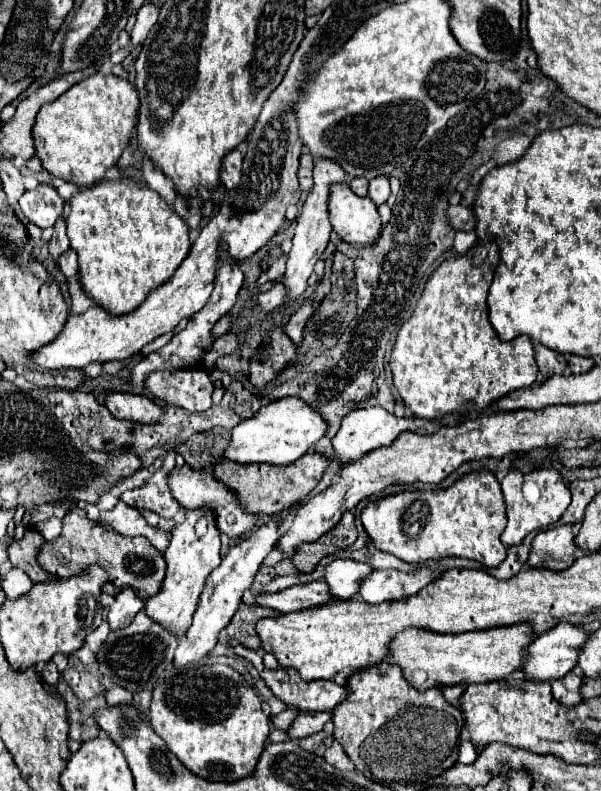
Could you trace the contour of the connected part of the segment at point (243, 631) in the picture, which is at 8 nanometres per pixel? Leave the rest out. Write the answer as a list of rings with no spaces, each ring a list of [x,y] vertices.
[[[240,603],[236,615],[232,617],[232,621],[226,627],[226,633],[228,633],[230,639],[238,641],[240,645],[244,645],[252,651],[260,651],[262,649],[262,639],[256,633],[256,621],[260,621],[264,617],[280,617],[280,613],[276,613],[270,607]]]

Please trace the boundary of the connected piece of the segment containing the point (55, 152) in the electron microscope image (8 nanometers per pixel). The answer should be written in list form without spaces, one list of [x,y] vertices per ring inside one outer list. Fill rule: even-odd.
[[[94,73],[92,77],[72,85],[64,95],[44,105],[38,113],[34,145],[42,167],[54,177],[78,187],[100,183],[106,171],[118,163],[124,149],[130,147],[132,133],[136,131],[138,107],[138,93],[128,79]]]

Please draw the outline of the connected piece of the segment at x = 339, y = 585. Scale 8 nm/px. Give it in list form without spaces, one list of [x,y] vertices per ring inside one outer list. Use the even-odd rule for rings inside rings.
[[[336,559],[326,567],[324,581],[330,585],[330,593],[338,599],[350,599],[358,593],[362,581],[374,569],[368,563],[352,561],[352,559]]]

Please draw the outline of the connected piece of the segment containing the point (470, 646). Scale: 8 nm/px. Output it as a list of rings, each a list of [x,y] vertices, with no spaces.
[[[510,625],[502,629],[484,629],[474,633],[460,633],[458,637],[440,633],[418,633],[416,629],[406,629],[400,633],[390,649],[392,661],[402,667],[402,673],[410,685],[418,691],[438,687],[438,685],[470,685],[500,681],[514,671],[522,669],[526,649],[534,641],[534,629],[530,625]]]

